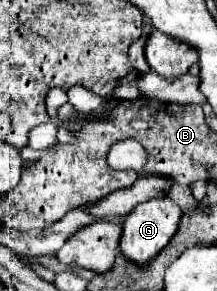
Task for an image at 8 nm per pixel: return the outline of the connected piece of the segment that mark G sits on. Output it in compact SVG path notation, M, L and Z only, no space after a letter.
M154 198L144 204L138 204L122 222L122 240L120 240L120 252L126 260L134 262L138 268L146 268L158 252L172 240L172 236L178 230L182 212L170 198Z

